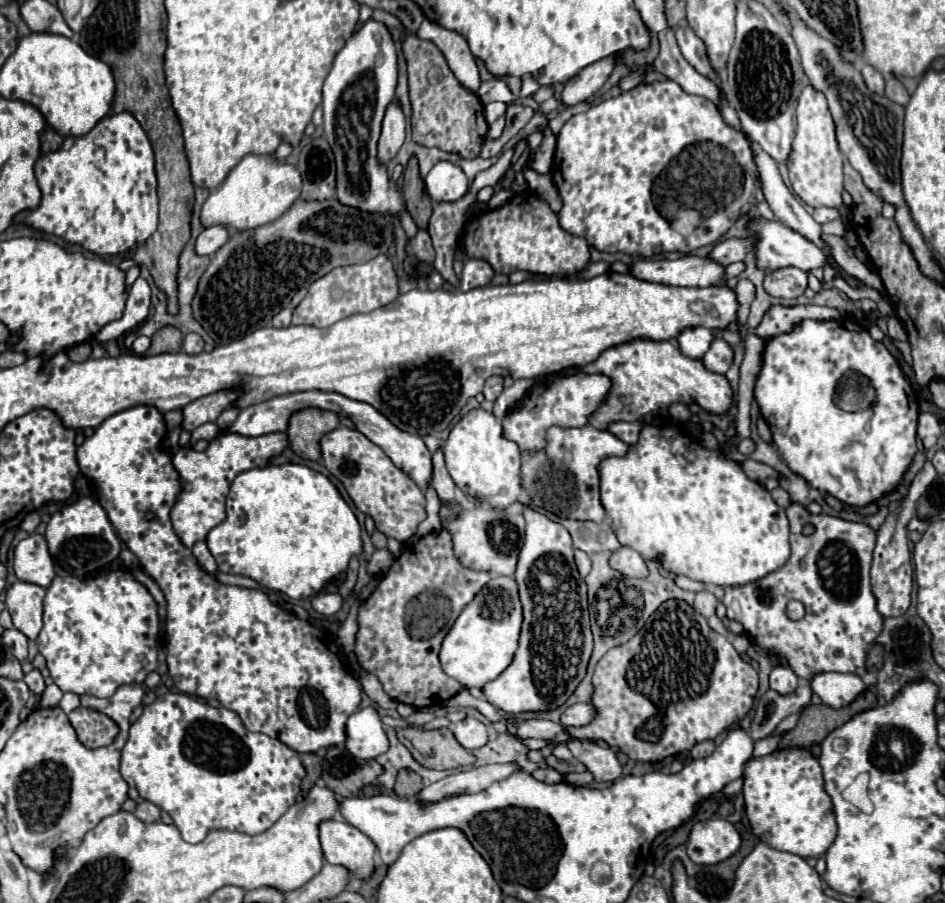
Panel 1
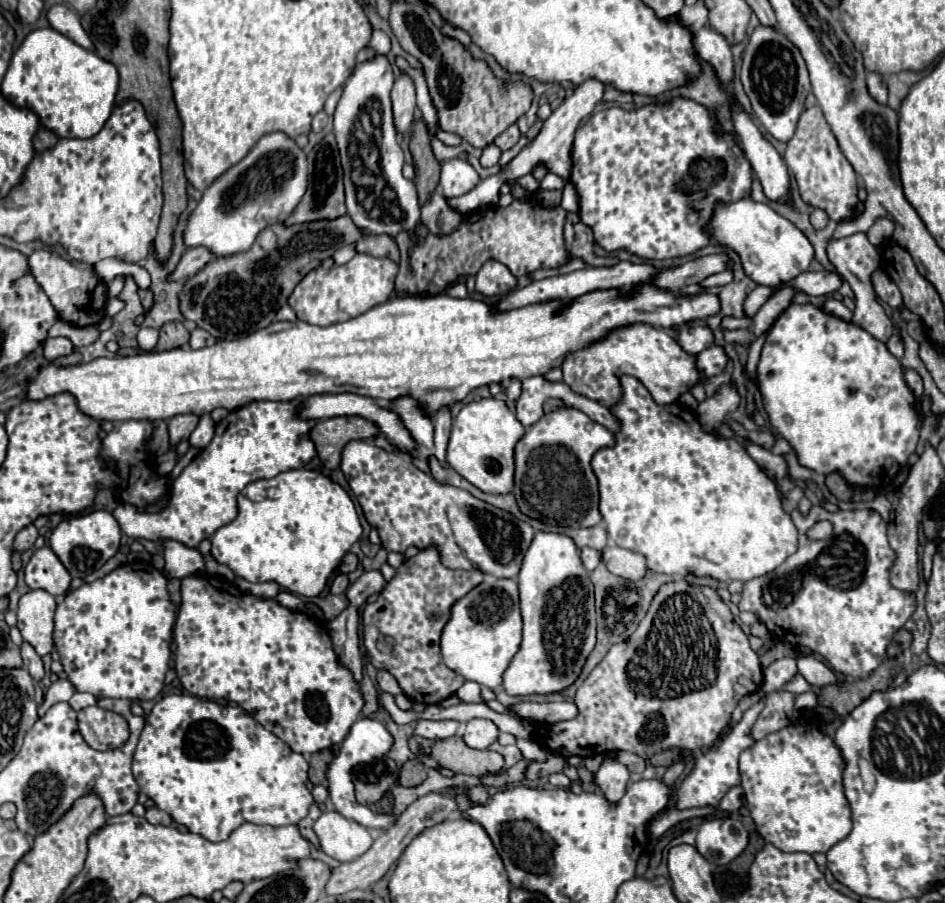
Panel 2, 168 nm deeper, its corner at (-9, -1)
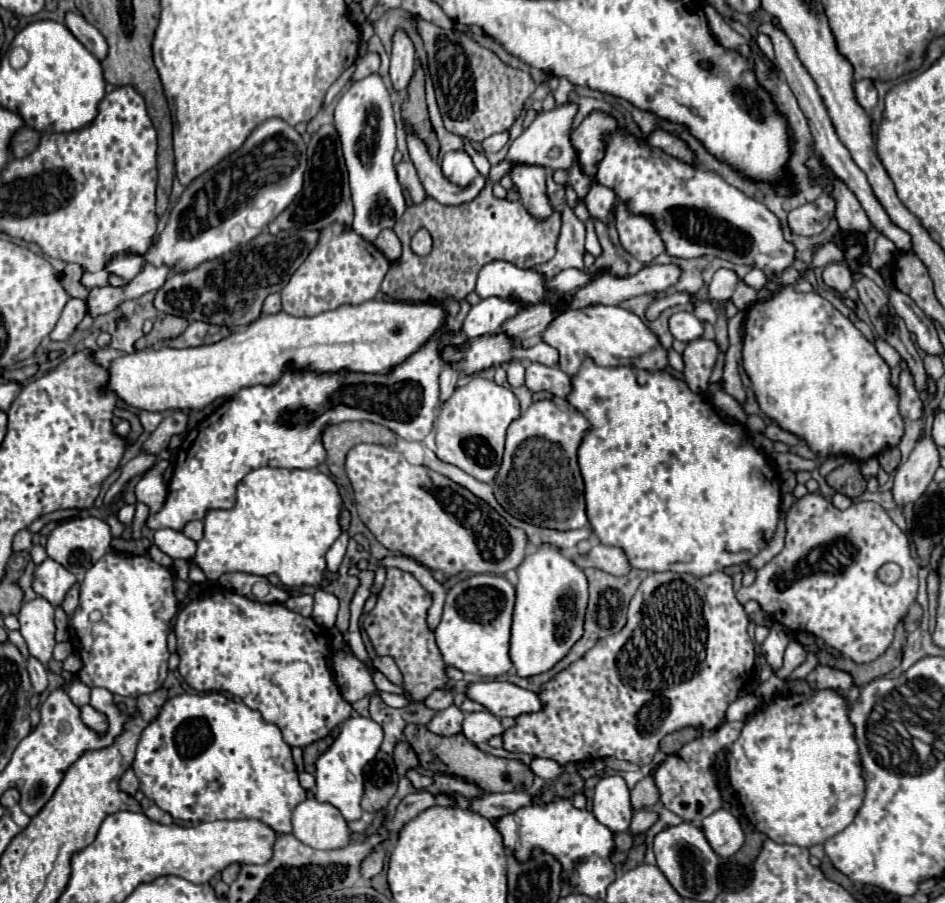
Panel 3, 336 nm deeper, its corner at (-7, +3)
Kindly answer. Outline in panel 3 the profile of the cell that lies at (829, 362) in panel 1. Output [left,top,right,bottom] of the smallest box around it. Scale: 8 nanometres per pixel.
[742,285,904,461]

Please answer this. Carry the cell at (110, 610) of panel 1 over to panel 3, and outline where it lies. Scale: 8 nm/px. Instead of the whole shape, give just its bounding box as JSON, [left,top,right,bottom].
[68,553,178,697]

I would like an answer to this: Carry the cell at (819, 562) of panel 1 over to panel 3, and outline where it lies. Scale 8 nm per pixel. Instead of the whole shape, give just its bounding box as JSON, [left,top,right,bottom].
[736,493,918,665]

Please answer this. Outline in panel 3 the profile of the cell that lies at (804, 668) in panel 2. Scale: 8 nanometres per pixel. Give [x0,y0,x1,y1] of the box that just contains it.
[776,641,806,677]

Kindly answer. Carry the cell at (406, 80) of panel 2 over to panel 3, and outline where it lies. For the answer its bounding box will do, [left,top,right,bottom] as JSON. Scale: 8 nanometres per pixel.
[390,31,414,89]

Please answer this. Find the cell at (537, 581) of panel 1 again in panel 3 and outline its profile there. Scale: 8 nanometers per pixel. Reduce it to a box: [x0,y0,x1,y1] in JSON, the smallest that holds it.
[510,543,588,677]

